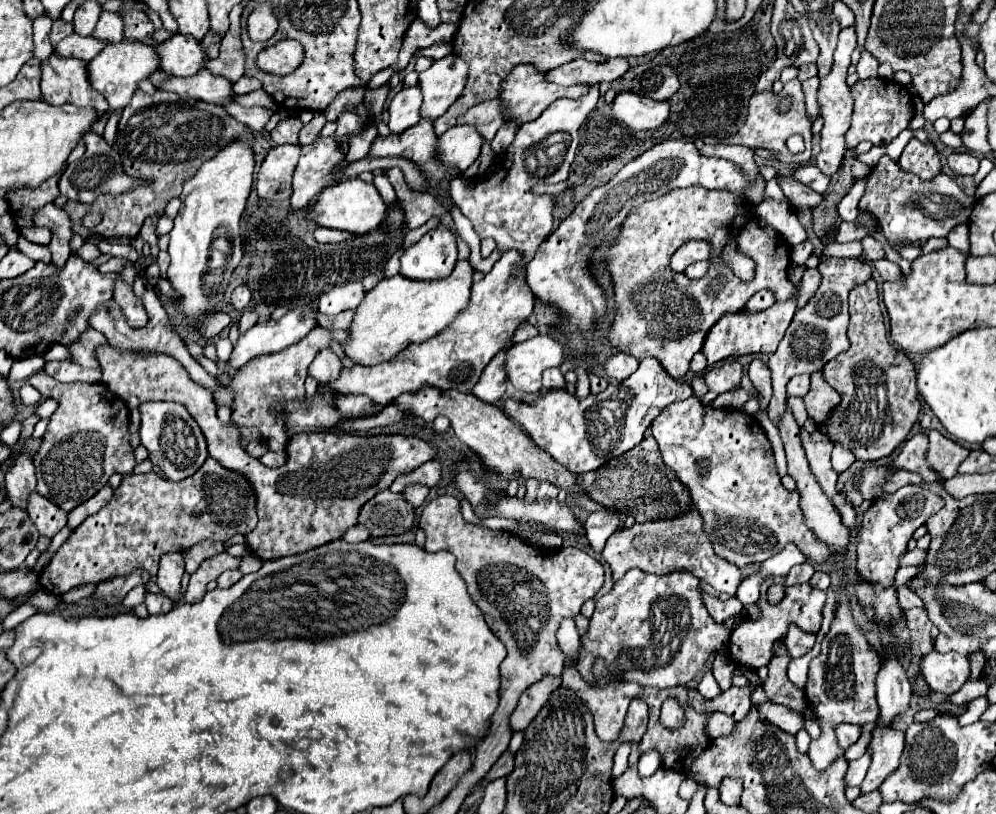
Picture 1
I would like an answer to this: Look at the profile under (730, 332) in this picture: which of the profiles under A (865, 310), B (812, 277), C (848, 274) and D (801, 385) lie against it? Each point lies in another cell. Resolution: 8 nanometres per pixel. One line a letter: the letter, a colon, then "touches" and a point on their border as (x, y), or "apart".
A: apart
B: touches (796, 300)
C: touches (786, 331)
D: apart

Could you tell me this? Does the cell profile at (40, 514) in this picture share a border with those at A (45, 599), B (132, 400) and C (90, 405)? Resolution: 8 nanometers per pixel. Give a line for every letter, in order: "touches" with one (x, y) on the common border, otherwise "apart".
A: apart
B: apart
C: touches (52, 501)

